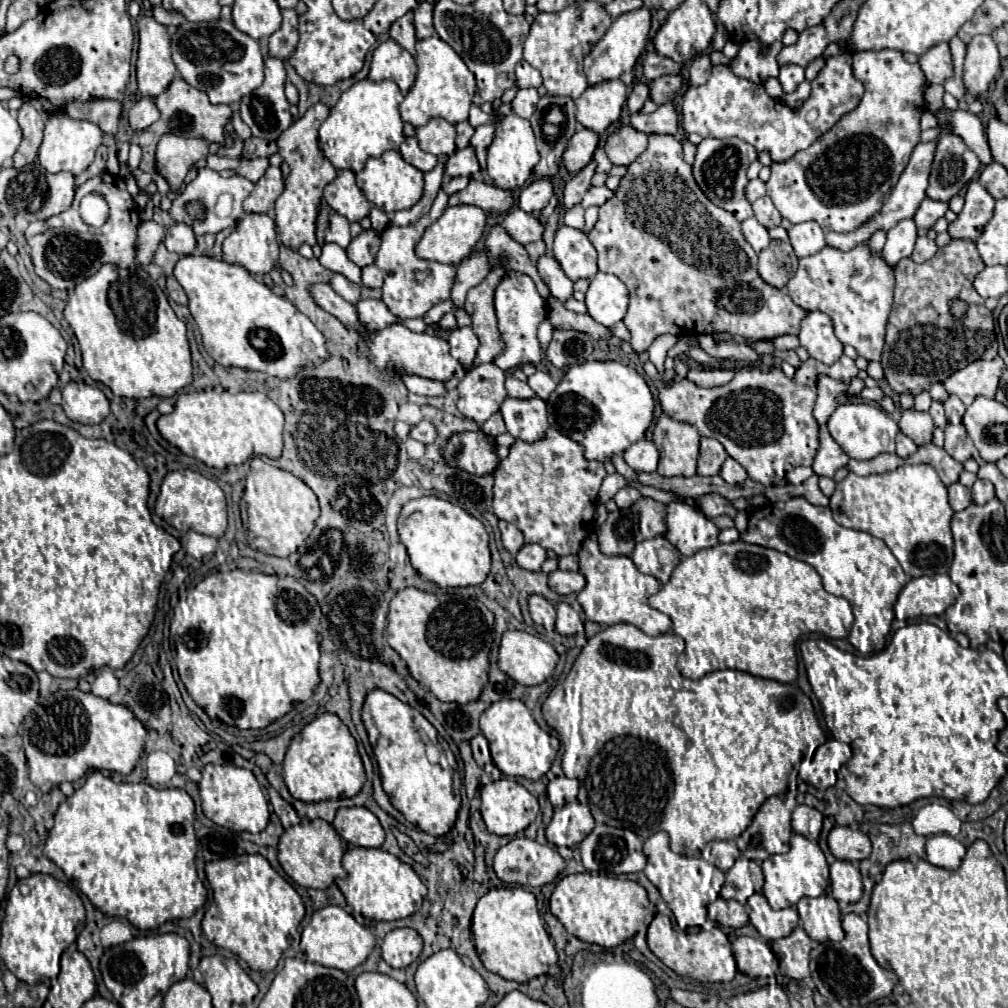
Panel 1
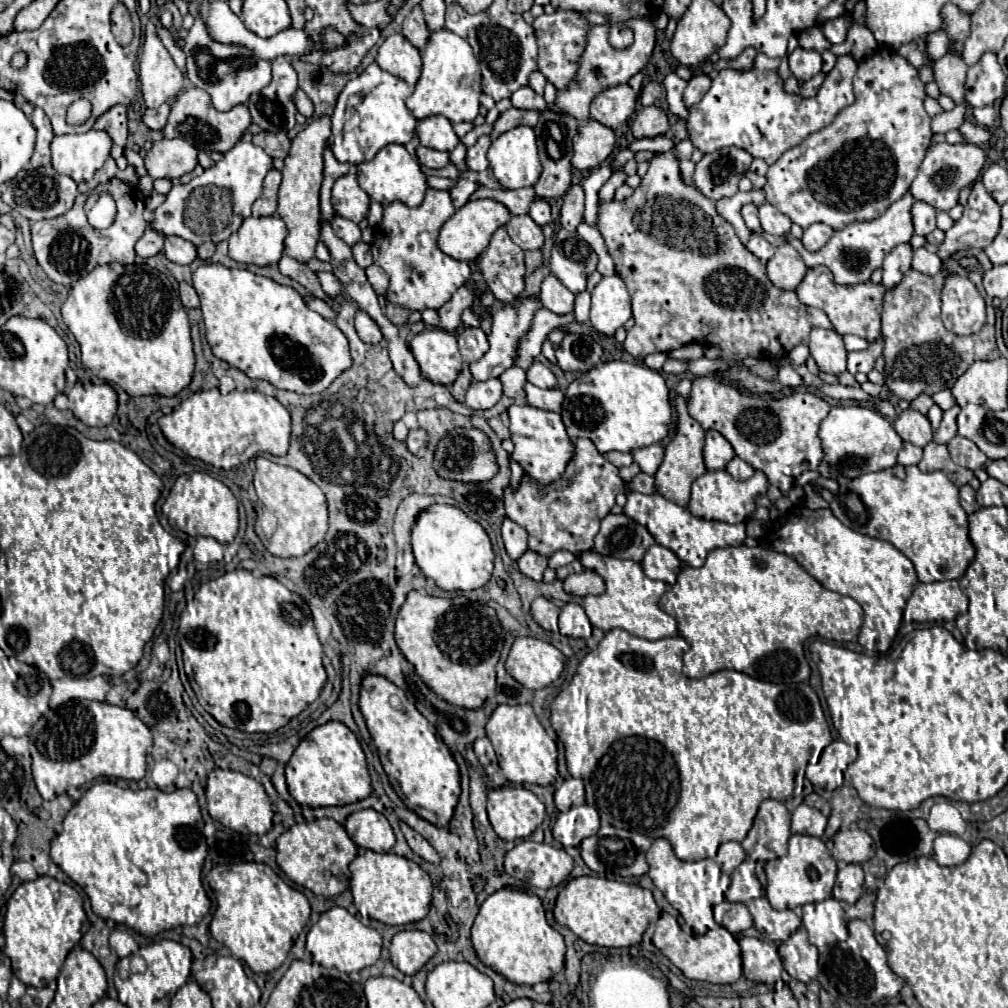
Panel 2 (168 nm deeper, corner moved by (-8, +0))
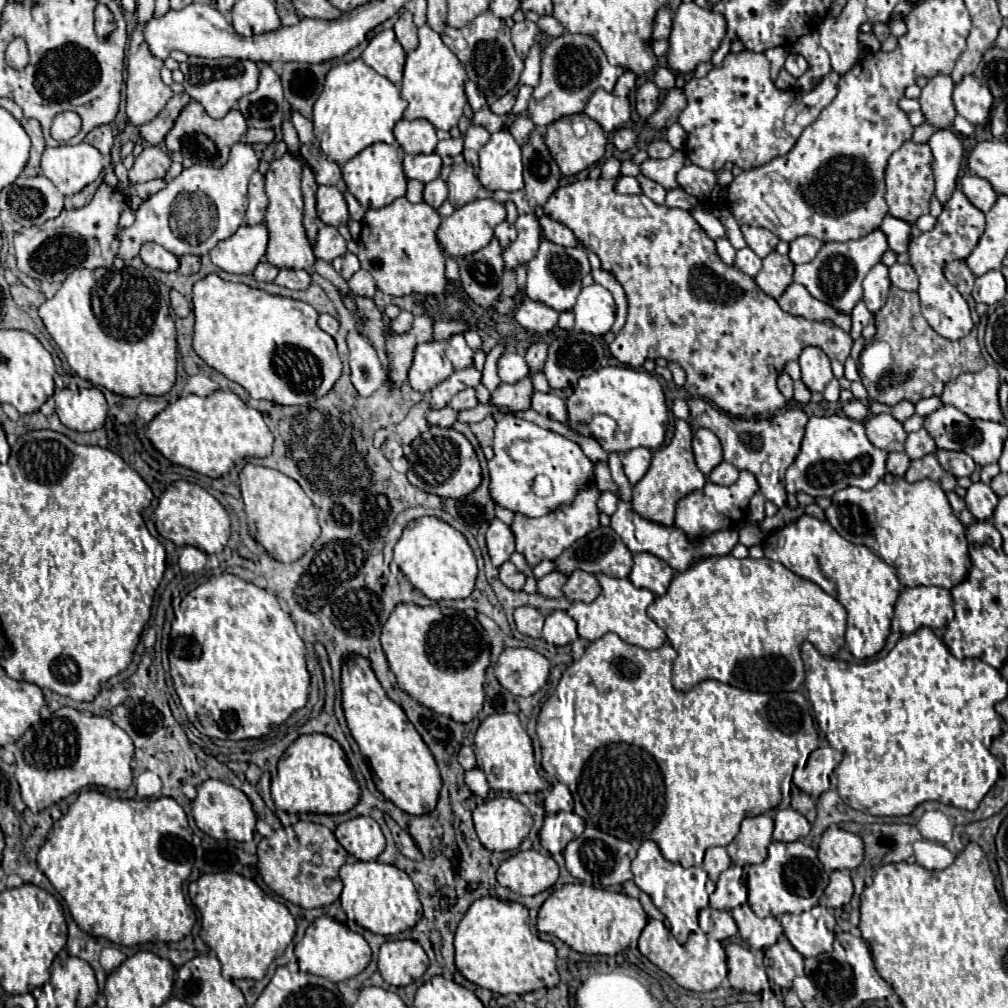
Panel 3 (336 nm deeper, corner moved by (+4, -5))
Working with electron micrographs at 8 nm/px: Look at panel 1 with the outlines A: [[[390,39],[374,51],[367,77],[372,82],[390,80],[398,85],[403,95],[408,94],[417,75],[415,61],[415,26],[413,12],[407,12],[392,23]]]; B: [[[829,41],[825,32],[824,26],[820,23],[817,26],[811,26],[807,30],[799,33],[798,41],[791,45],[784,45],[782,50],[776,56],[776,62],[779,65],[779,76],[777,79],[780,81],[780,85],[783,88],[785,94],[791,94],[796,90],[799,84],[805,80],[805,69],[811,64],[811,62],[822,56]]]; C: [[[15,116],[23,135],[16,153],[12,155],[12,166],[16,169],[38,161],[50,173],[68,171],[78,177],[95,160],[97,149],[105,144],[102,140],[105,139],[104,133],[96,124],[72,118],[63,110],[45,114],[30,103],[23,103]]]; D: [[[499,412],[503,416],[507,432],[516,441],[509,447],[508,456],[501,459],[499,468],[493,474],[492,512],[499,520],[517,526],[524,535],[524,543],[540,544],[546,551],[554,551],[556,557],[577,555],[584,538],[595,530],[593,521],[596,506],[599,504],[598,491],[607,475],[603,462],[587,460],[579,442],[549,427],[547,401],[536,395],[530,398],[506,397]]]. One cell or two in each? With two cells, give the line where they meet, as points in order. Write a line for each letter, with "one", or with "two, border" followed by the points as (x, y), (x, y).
A: two, border (390, 39), (393, 39), (414, 57)
B: two, border (779, 67), (788, 63), (796, 63), (805, 68)
C: two, border (46, 114), (42, 139), (36, 152), (37, 160)
D: two, border (549, 427), (541, 437), (533, 441), (516, 439)

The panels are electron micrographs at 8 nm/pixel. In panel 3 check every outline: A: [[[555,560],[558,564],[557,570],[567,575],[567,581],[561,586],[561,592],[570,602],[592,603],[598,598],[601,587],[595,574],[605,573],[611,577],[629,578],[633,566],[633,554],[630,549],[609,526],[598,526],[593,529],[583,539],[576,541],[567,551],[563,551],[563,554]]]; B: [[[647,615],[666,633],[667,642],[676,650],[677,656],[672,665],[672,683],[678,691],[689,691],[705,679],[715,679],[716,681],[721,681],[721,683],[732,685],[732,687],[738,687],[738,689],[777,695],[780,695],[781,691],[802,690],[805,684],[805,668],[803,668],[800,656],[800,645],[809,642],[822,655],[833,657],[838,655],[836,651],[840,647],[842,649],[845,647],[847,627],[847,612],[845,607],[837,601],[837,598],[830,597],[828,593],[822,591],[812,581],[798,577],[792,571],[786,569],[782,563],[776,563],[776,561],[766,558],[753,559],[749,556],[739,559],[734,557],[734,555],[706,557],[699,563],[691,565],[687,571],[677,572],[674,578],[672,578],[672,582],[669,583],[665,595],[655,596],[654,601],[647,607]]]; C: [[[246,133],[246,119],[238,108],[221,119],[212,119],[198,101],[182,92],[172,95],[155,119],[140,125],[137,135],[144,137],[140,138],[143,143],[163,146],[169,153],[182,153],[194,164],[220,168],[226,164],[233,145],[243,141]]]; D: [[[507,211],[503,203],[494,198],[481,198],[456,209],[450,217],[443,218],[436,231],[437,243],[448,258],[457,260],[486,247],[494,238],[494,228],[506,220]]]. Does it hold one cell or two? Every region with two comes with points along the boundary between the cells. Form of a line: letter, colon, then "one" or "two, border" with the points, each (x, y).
A: two, border (594, 574), (585, 570), (575, 569), (567, 576)
B: one
C: two, border (190, 99), (179, 111), (171, 127), (163, 136), (163, 145)
D: one

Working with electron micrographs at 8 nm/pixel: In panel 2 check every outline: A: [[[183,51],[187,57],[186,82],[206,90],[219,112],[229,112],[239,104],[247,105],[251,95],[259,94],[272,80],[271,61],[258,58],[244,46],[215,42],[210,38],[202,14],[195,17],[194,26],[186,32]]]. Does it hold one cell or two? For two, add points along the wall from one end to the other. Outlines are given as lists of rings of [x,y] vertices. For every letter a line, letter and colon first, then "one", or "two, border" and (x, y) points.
A: one

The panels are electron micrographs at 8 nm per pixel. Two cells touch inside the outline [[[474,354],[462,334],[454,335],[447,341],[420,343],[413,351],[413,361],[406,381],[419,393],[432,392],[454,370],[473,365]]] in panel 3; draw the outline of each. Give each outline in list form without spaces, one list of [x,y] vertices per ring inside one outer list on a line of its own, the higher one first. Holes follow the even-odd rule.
[[[457,334],[447,340],[446,356],[452,362],[454,370],[464,369],[473,365],[474,351],[468,347],[464,335]]]
[[[447,341],[420,343],[413,351],[413,361],[407,373],[407,382],[412,389],[425,394],[440,386],[454,371],[446,356]]]

